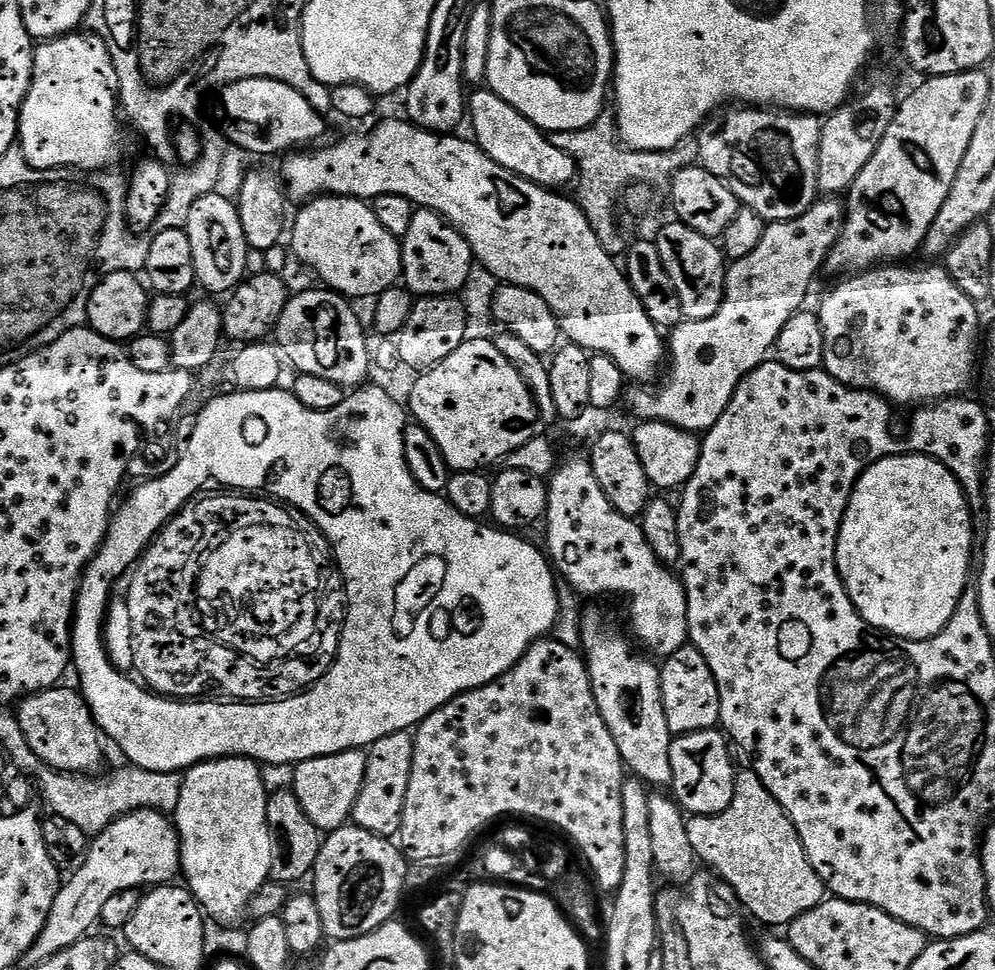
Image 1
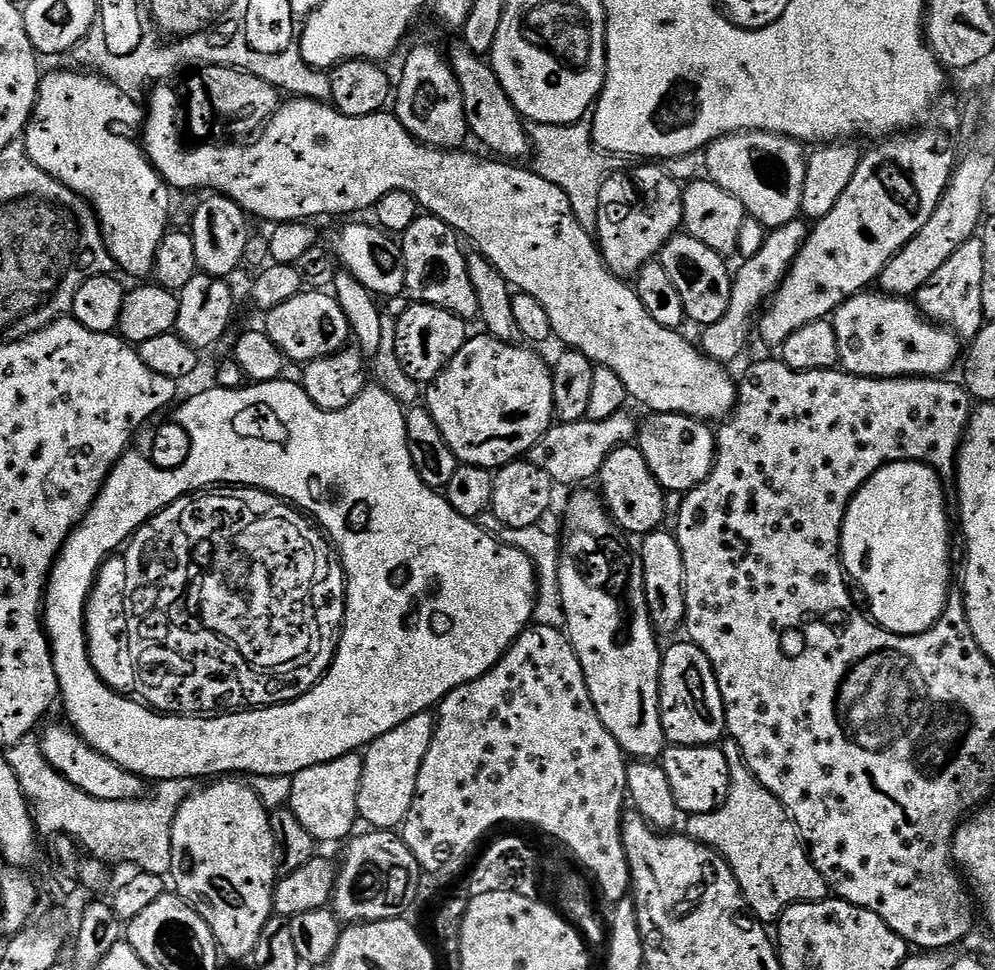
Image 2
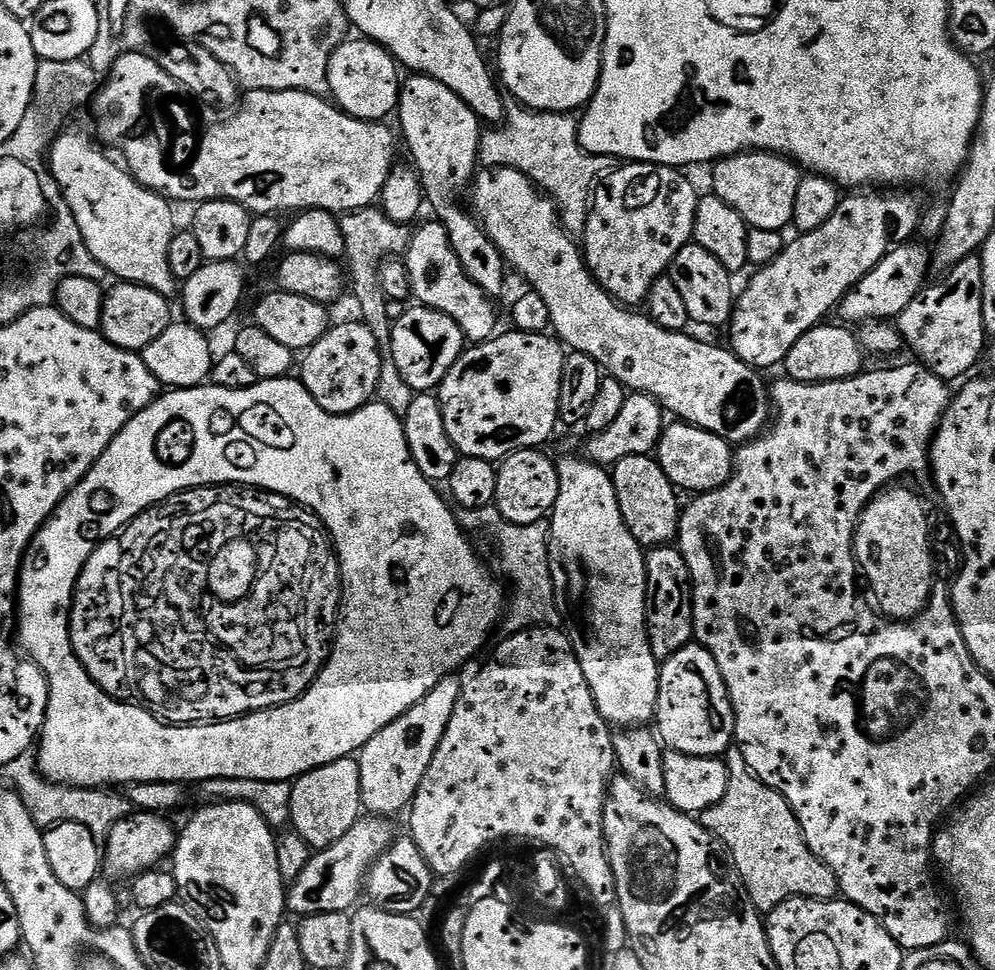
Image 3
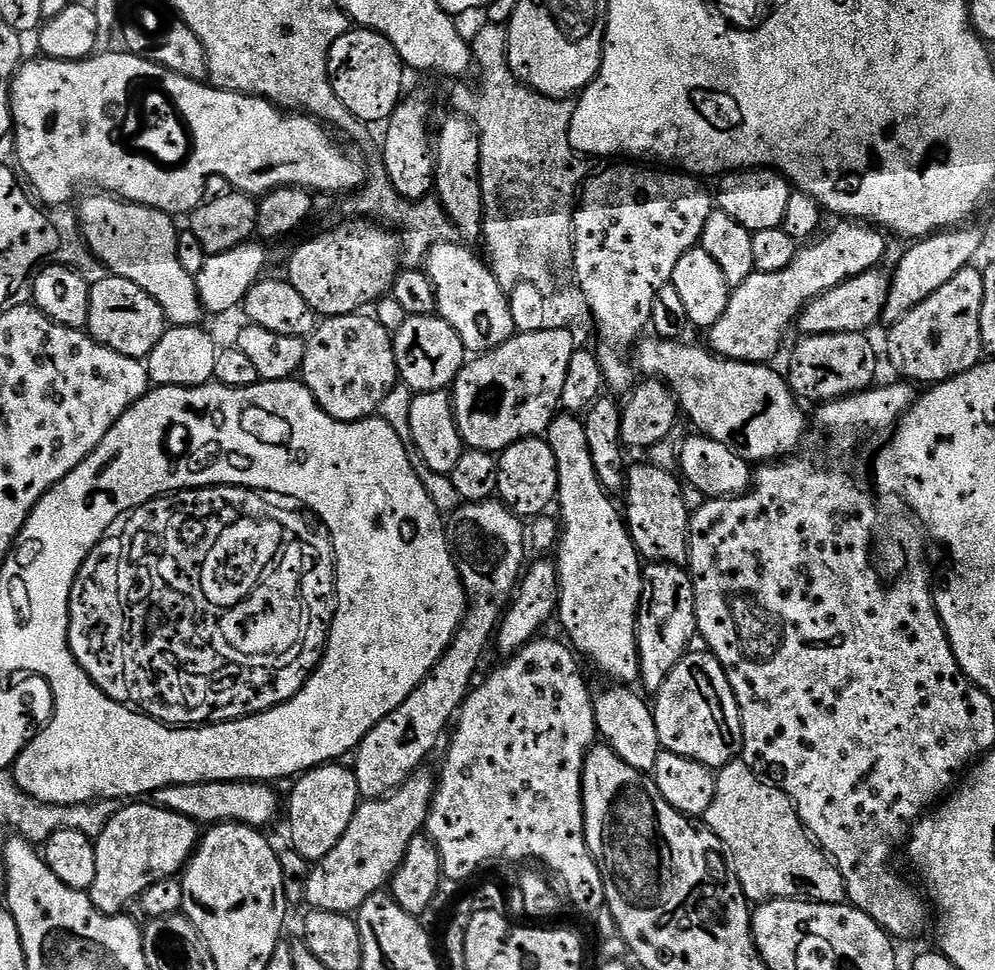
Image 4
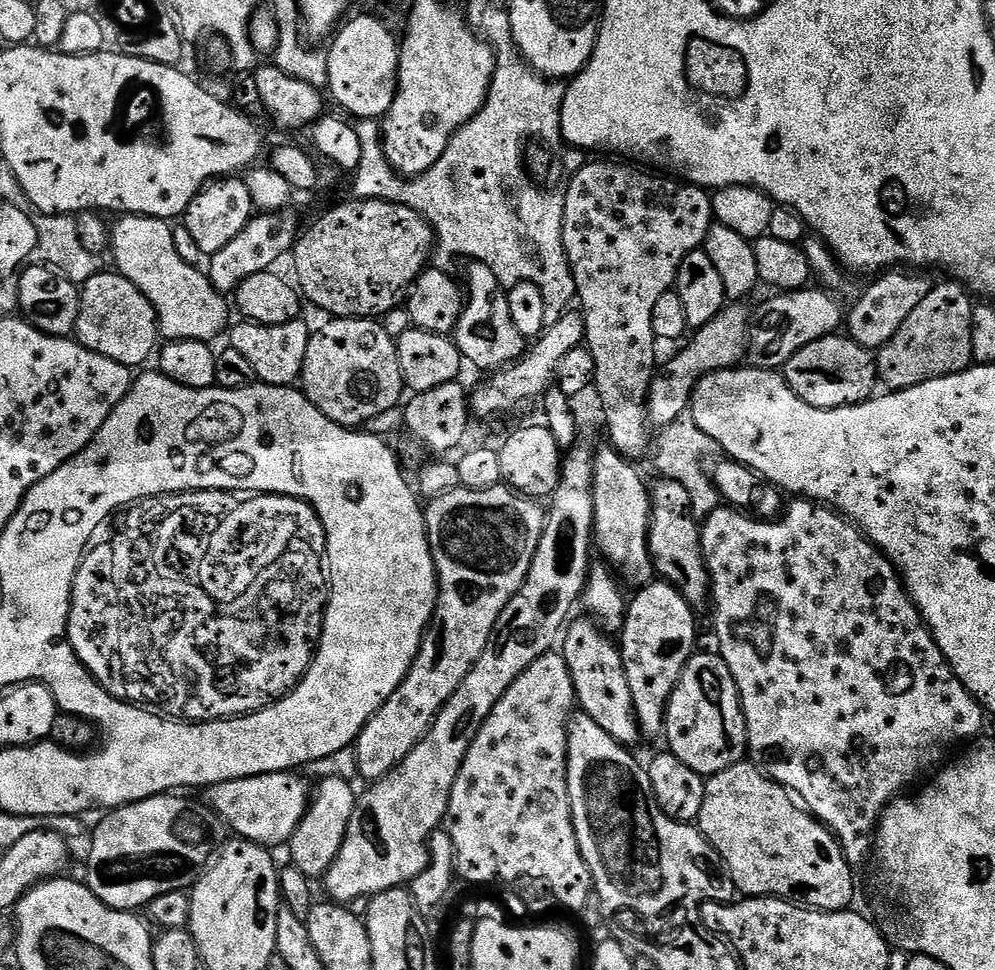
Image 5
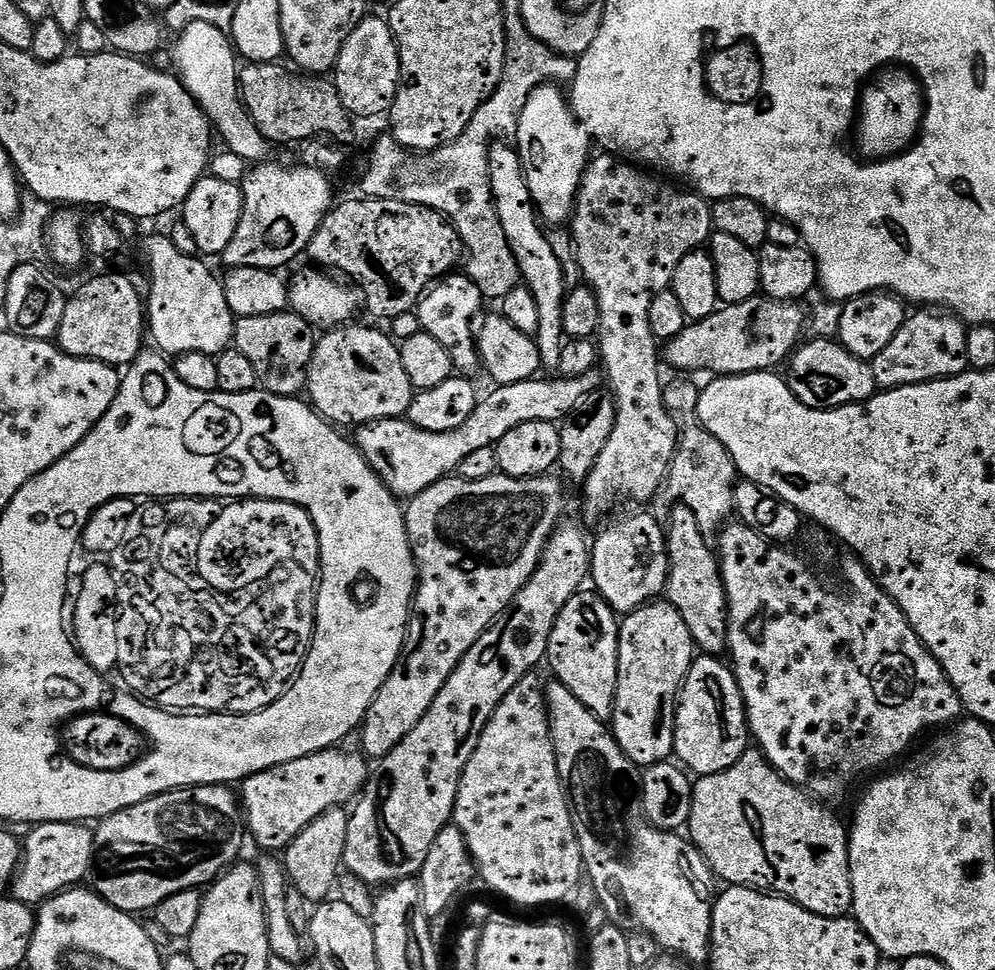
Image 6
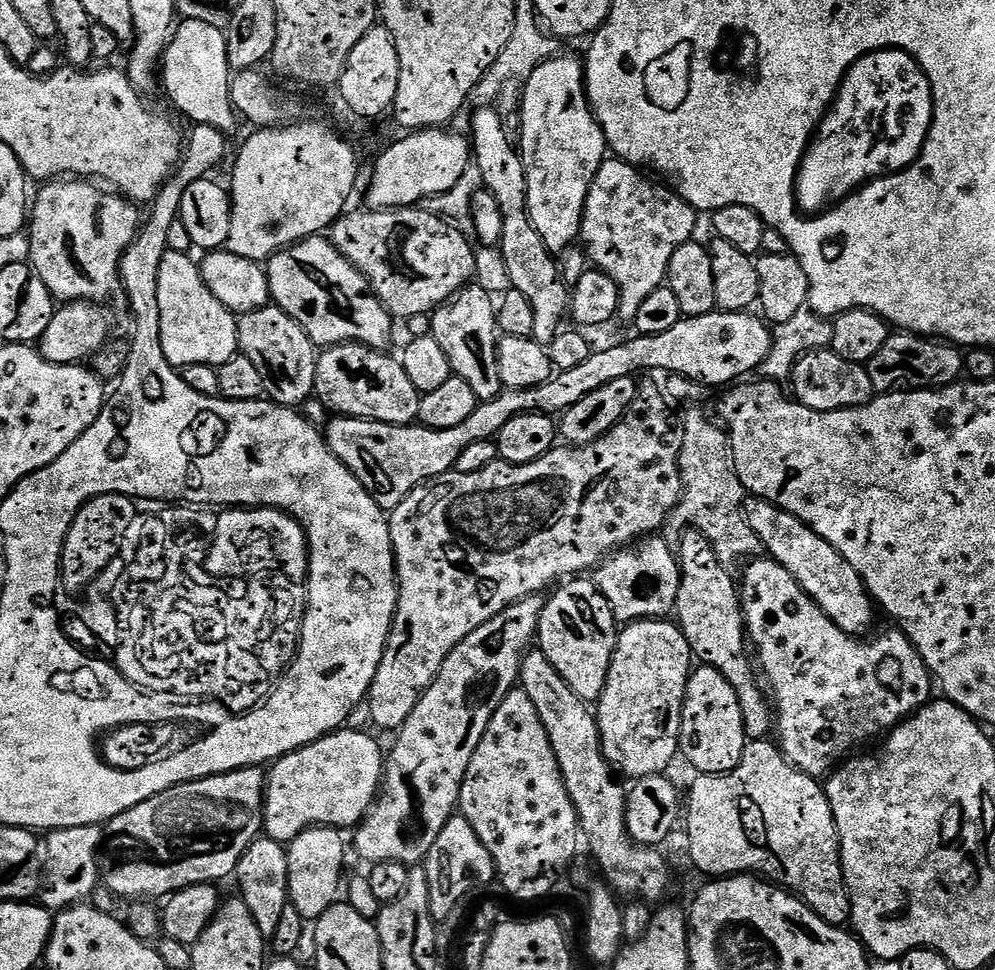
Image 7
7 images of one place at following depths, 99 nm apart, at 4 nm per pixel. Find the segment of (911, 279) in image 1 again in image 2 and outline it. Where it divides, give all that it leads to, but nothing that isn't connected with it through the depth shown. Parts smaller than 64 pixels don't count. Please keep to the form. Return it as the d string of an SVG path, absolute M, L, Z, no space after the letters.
M865 290L836 309L830 323L838 338L839 367L851 376L875 376L878 380L906 376L940 378L951 373L948 371L962 356L960 337L952 329L929 320L908 298Z

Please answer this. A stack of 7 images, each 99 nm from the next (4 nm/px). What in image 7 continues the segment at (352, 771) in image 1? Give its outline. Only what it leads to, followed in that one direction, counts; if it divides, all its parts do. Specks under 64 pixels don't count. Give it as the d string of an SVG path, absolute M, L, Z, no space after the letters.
M307 828L288 845L288 899L305 921L319 920L332 904L337 903L340 875L344 872L344 840L338 828Z

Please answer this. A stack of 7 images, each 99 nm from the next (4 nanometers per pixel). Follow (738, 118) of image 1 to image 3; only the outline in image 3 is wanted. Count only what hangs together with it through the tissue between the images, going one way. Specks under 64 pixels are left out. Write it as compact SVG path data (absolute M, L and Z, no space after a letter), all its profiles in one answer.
M749 150L715 161L712 170L711 191L722 198L726 206L734 206L734 210L738 210L738 214L742 214L742 218L748 223L749 229L783 233L784 227L788 228L792 224L802 172L788 157L779 156L776 152Z

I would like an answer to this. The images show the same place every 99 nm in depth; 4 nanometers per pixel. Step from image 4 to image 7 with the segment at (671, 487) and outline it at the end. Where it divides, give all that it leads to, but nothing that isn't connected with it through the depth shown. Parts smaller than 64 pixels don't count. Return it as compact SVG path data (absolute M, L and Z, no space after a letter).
M688 528L679 537L678 543L680 585L674 609L675 623L679 624L686 642L690 642L693 657L701 665L718 670L722 678L734 686L742 706L745 732L753 740L765 739L768 731L771 733L774 728L774 708L765 689L756 685L757 673L750 655L750 641L744 627L744 609L737 581L732 581L712 543L696 528Z

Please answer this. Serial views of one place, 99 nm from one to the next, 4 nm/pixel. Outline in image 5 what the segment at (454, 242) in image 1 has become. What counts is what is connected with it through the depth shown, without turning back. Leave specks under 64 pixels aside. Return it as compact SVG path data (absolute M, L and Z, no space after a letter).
M477 260L471 261L468 268L468 288L466 284L466 299L464 312L456 323L454 339L460 348L461 357L468 360L476 368L488 368L487 370L499 370L507 368L509 364L520 359L526 352L526 341L522 334L518 334L518 326L514 326L514 318L510 318L510 302L505 288L500 285L498 278L494 278L490 266L486 266Z

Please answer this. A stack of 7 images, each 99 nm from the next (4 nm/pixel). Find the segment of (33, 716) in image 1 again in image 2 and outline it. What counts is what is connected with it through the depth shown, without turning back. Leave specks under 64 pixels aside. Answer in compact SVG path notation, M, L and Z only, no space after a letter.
M67 723L50 725L45 730L44 736L42 735L42 747L48 765L59 776L66 777L71 784L78 786L78 790L86 790L86 794L94 798L102 798L106 802L126 802L127 800L142 800L149 795L150 788L144 777L127 772L101 752L94 750L76 733L76 729Z

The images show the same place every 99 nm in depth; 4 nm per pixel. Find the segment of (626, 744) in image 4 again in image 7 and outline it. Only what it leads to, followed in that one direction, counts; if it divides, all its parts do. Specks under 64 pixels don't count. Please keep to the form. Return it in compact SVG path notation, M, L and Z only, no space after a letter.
M588 578L569 579L551 593L552 597L547 597L540 615L538 648L546 654L546 658L550 658L550 666L562 674L578 698L596 702L606 686L610 662L616 649L618 622L610 610L610 602L599 588L591 579L584 579Z

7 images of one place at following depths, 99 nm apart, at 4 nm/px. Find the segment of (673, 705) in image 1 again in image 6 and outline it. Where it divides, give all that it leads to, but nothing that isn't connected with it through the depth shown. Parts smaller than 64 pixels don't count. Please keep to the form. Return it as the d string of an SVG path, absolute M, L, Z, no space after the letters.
M700 654L693 659L687 678L684 679L684 687L680 689L679 697L676 701L676 729L674 730L674 756L677 761L689 773L695 774L697 777L709 776L710 774L718 774L722 770L726 770L730 766L734 766L734 762L738 762L742 758L742 754L748 751L750 747L750 733L748 730L748 714L744 710L744 699L740 693L740 687L736 681L736 673L732 671L727 663L724 664L712 654Z

